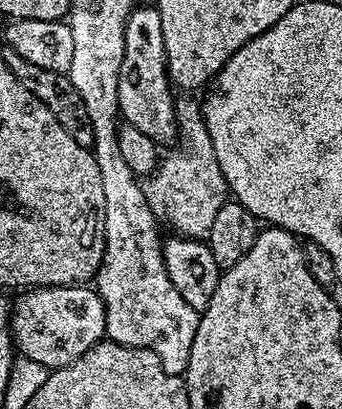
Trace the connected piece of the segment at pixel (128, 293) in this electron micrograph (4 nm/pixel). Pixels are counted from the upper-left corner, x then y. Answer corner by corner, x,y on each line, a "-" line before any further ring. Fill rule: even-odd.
114,146
98,156
98,165
106,199
106,220
100,225
106,248
102,251
96,291
106,307
106,336
125,348
152,350
166,372
185,377
200,314
184,302
172,282
164,250
158,246
154,214
138,185
141,184
139,177

